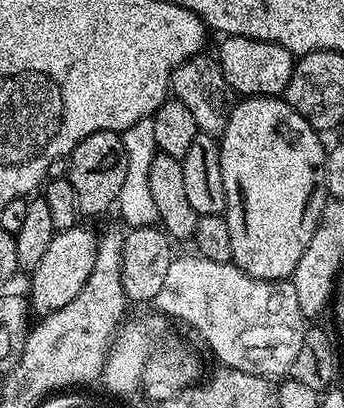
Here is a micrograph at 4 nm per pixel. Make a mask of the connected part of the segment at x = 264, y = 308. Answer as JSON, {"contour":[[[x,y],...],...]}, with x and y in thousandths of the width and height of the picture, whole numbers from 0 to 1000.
{"contour":[[[564,618],[503,630],[477,694],[442,745],[468,772],[509,787],[529,784],[564,804],[648,900],[773,929],[823,924],[840,909],[895,801],[892,782],[863,738],[852,689],[733,684],[674,642],[616,642]]]}

